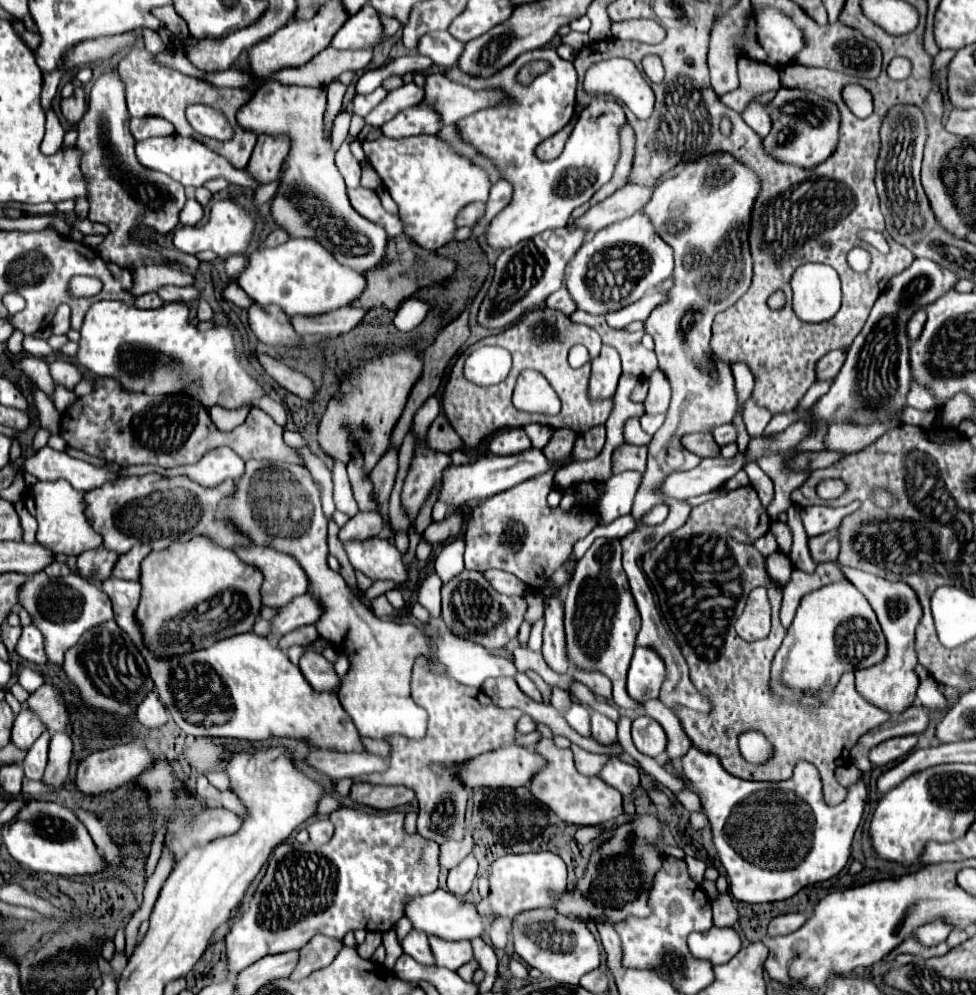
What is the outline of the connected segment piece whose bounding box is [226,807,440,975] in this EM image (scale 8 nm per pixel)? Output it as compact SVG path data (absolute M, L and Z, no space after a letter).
M342 807L330 813L336 831L324 845L314 843L282 843L270 859L262 881L258 883L252 899L248 899L238 913L230 933L226 935L228 973L238 975L258 959L272 953L286 953L304 947L314 935L342 939L348 931L388 931L404 915L406 901L418 895L428 895L438 889L439 845L426 841L420 835L408 835L402 829L404 813L366 813L362 809Z

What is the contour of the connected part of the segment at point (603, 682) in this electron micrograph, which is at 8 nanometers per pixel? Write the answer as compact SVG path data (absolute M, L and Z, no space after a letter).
M572 665L572 667L568 669L568 673L570 673L576 681L584 683L590 691L594 691L594 693L606 697L606 699L612 697L612 685L610 685L610 679L608 679L606 675L602 675L602 673L598 673L598 671L584 671L584 669L576 667L576 665Z

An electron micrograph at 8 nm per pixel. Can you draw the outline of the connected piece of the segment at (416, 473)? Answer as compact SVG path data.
M418 449L418 457L414 457L414 465L410 467L402 489L402 501L410 515L410 521L416 519L432 487L440 483L442 469L450 463L452 461L446 453L430 453L430 449Z

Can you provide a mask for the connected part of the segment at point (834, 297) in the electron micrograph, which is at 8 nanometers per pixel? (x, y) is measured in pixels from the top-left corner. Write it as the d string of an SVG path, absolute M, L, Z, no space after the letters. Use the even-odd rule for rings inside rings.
M806 263L806 265L798 267L790 279L790 287L794 291L792 307L802 321L820 323L820 321L834 317L840 309L840 279L838 279L838 273L830 265Z

